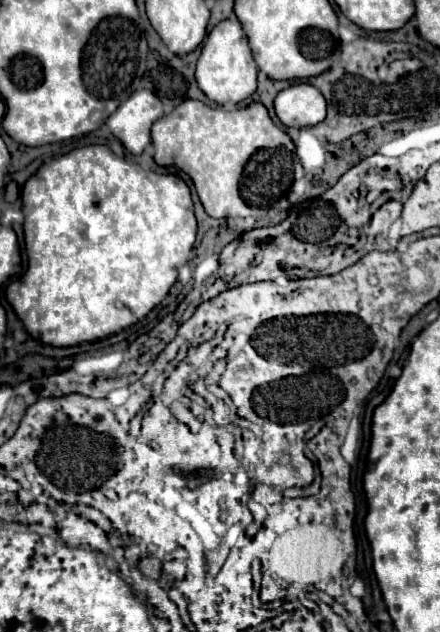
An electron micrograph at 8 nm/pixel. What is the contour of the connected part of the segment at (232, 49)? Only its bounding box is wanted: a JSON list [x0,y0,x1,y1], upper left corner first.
[196,18,256,106]

